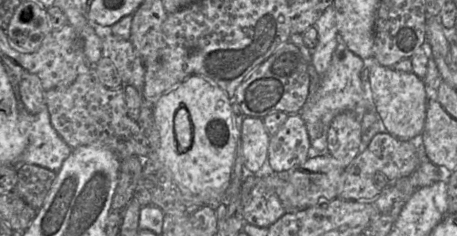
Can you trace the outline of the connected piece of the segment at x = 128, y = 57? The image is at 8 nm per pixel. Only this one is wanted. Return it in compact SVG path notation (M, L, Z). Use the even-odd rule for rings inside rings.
M91 25L102 39L103 57L114 63L125 85L134 86L142 94L145 67L131 40L116 37L110 27Z

